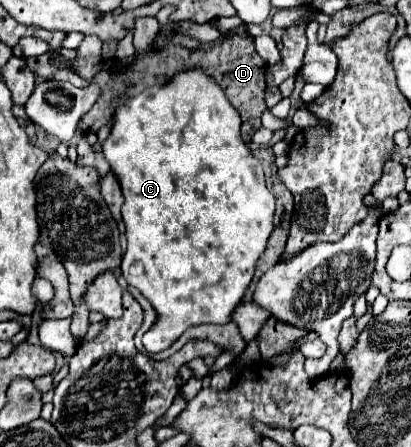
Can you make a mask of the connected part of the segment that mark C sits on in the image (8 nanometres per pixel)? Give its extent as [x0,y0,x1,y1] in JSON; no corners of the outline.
[102,65,274,353]

